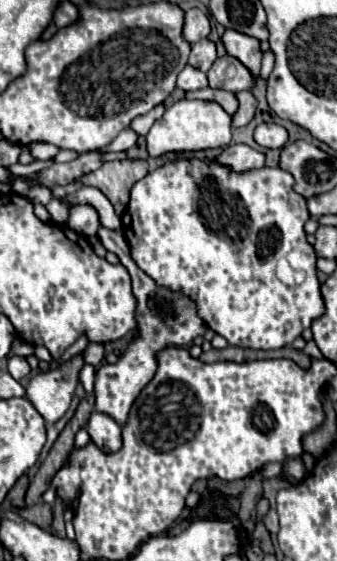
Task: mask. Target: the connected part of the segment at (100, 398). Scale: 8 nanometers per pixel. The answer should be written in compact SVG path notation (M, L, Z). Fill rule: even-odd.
M103 225L99 227L99 239L103 241L105 249L115 253L121 263L129 269L131 281L133 281L133 295L137 297L137 323L139 323L139 339L135 339L125 355L115 363L115 365L101 365L97 375L95 375L95 409L99 413L109 415L115 419L119 425L125 425L129 409L135 401L135 397L143 391L143 387L153 379L157 361L155 355L165 347L165 345L179 345L185 347L189 345L197 335L205 333L205 323L197 317L195 303L185 297L183 293L175 293L163 287L157 287L151 277L147 277L129 257L129 247L125 243L125 237L121 231L111 231L105 229Z

